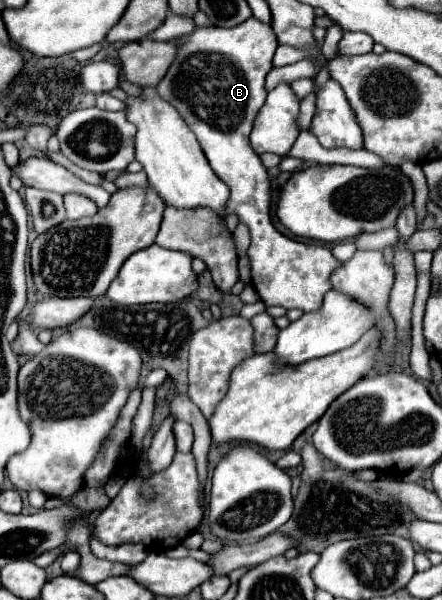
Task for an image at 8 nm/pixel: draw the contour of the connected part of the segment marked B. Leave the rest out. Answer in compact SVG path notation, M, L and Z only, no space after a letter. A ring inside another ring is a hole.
M250 17L248 21L224 29L224 27L196 27L190 35L176 37L174 43L178 45L176 57L162 77L162 81L156 85L158 95L176 107L176 111L182 115L182 119L188 123L188 127L194 131L200 149L204 151L212 171L230 187L230 203L228 213L238 213L238 219L248 225L250 229L250 247L248 257L252 261L252 287L258 291L260 299L266 305L280 305L284 309L302 309L302 311L318 311L322 307L324 295L332 289L330 275L334 269L342 267L342 261L336 261L330 249L314 243L302 243L292 241L278 233L270 221L270 181L266 175L266 167L262 165L260 157L250 149L250 129L252 119L258 115L260 107L266 101L266 89L264 79L266 73L272 69L272 57L278 47L278 39L274 37L274 31L258 21L256 17Z

